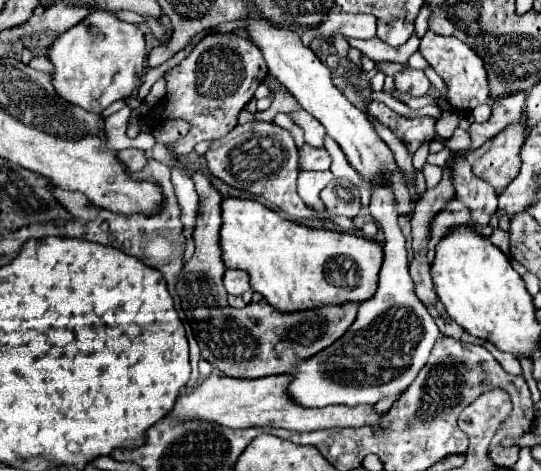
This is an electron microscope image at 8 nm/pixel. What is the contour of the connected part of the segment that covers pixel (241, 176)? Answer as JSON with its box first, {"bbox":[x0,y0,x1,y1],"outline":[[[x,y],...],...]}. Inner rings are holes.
{"bbox":[206,122,318,218],"outline":[[[248,122],[236,126],[228,136],[224,136],[218,144],[214,142],[206,152],[210,172],[224,180],[226,184],[264,196],[270,204],[278,206],[282,212],[290,214],[290,218],[318,218],[316,210],[306,206],[296,192],[296,178],[298,178],[298,150],[294,144],[292,134],[274,124],[274,122]]]}

